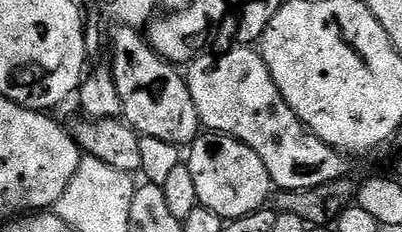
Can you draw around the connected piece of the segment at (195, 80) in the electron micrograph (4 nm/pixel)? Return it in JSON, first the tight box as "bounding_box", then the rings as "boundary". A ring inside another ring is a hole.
{"bounding_box":[187,46,348,192],"boundary":[[[246,46],[220,54],[202,54],[188,65],[187,79],[202,125],[210,133],[230,136],[255,150],[278,189],[290,192],[323,186],[348,173],[346,153],[327,146],[287,106],[260,51]]]}

